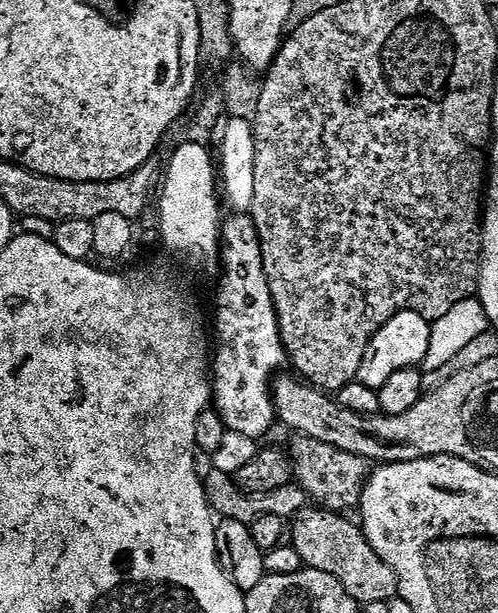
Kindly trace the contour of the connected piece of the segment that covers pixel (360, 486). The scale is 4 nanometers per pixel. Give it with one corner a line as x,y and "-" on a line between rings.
297,436
294,441
287,448
289,459
293,461
293,475
310,499
331,512
345,514
350,511
348,508
356,509
361,502
365,481
371,475
370,461
362,456
347,454
347,450
327,446
327,442
319,442
315,438

